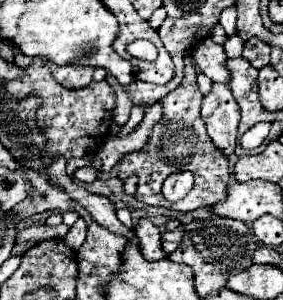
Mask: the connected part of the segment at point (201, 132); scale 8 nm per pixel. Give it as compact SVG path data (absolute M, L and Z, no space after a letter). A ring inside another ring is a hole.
M193 49L185 51L185 79L183 83L171 91L169 95L165 95L159 103L163 105L163 117L161 121L153 127L147 145L137 151L137 153L127 153L121 163L119 163L119 179L125 183L127 177L131 177L131 161L133 161L133 169L137 173L137 191L135 191L135 199L143 201L151 207L163 207L163 209L171 209L171 211L179 211L179 213L189 213L193 209L199 207L211 207L219 201L225 199L225 189L229 185L229 163L227 157L223 153L219 153L219 149L215 147L215 143L207 137L205 131L205 123L199 115L199 107L201 107L201 91L197 87L197 67L193 57ZM177 171L191 171L195 175L195 185L193 185L193 193L187 193L187 197L183 201L177 203L169 203L163 193L163 181Z

